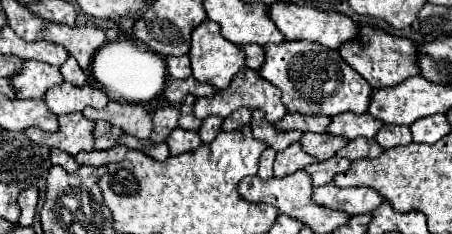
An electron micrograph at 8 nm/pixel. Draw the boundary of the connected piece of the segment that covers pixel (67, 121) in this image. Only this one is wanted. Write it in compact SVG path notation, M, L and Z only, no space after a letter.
M82 113L60 115L58 123L60 123L60 127L56 133L46 133L38 127L30 127L24 133L30 141L34 141L38 145L56 147L56 149L62 149L70 155L94 149L92 147L94 145L94 137L92 137L94 123L90 119L86 119Z

